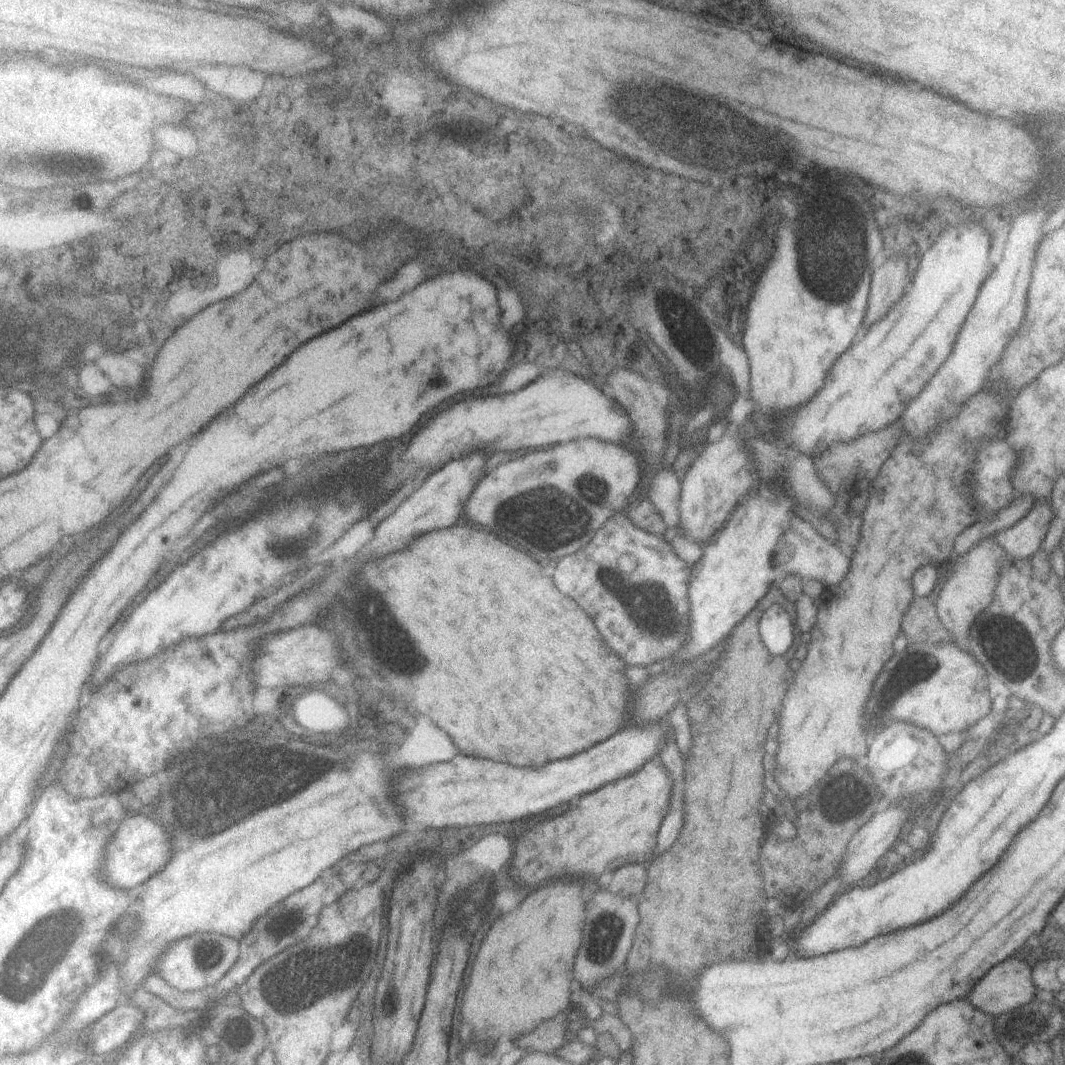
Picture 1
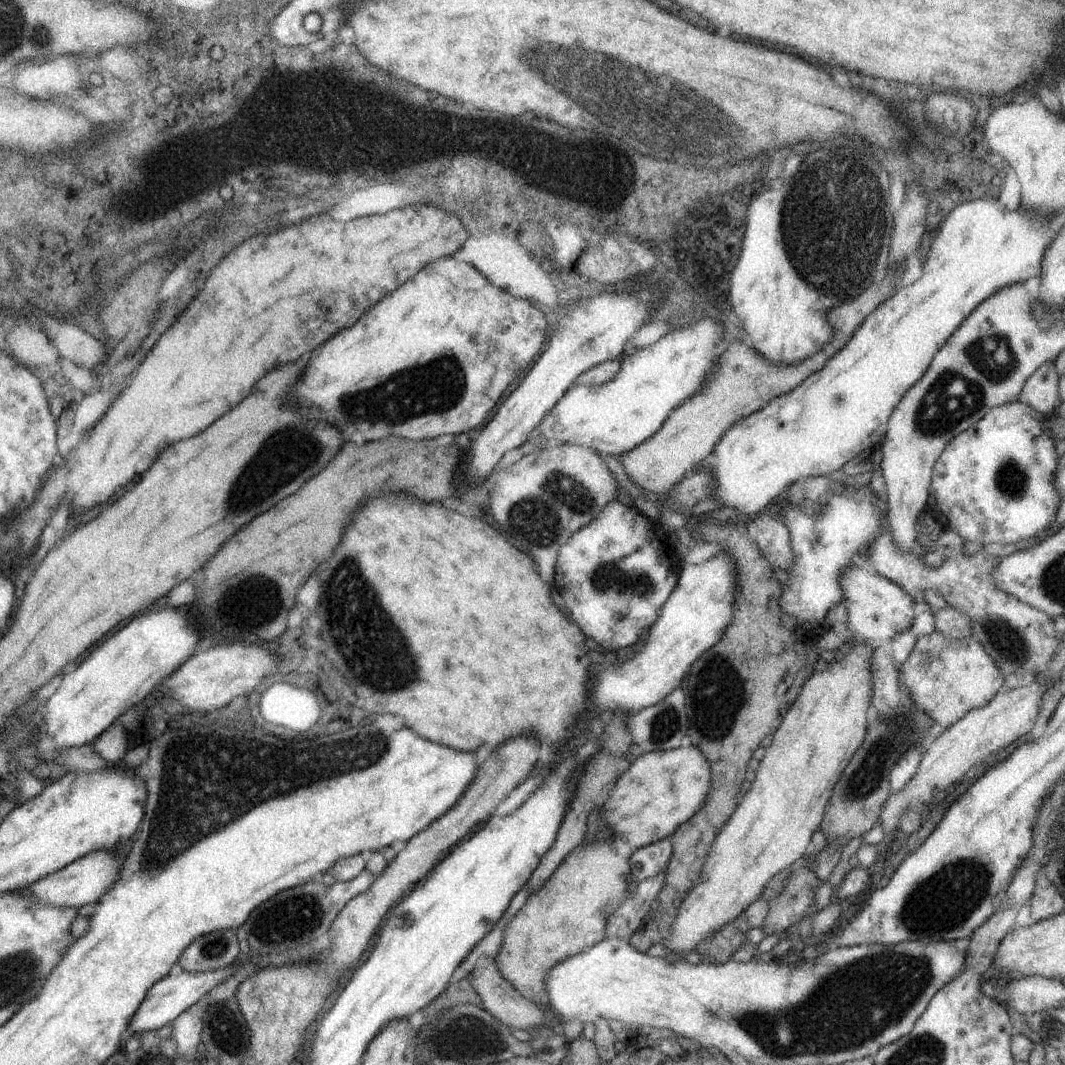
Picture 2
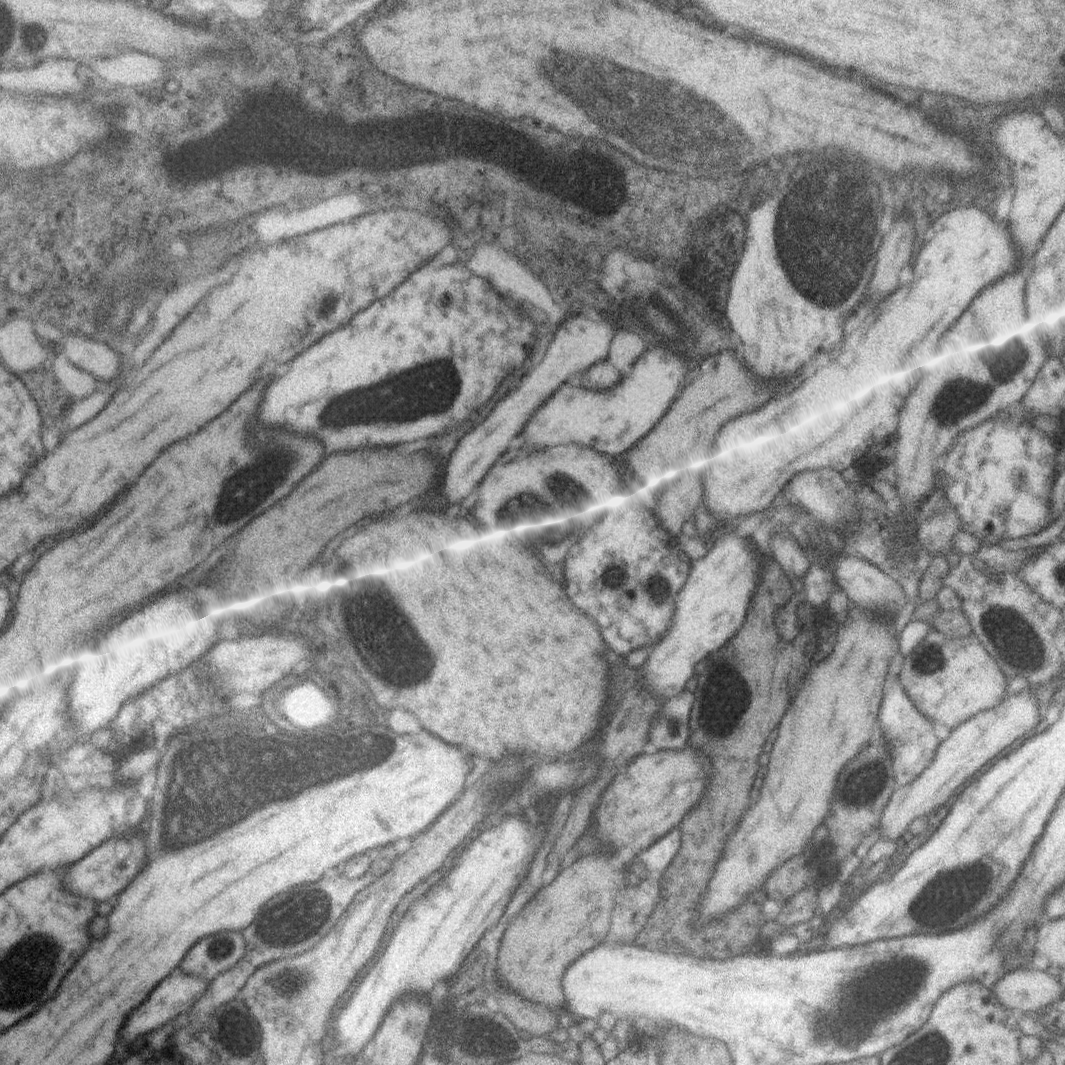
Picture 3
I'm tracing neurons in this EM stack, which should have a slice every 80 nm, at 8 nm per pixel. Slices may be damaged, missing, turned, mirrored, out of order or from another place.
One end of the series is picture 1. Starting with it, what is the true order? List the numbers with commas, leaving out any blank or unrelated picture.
1, 3, 2

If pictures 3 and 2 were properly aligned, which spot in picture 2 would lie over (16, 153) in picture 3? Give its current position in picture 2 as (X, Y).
(23, 151)

